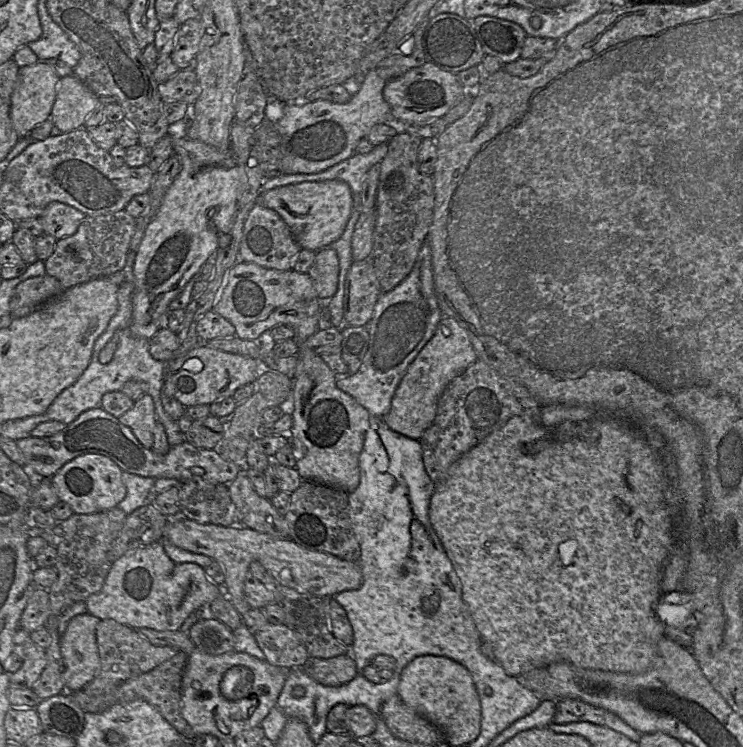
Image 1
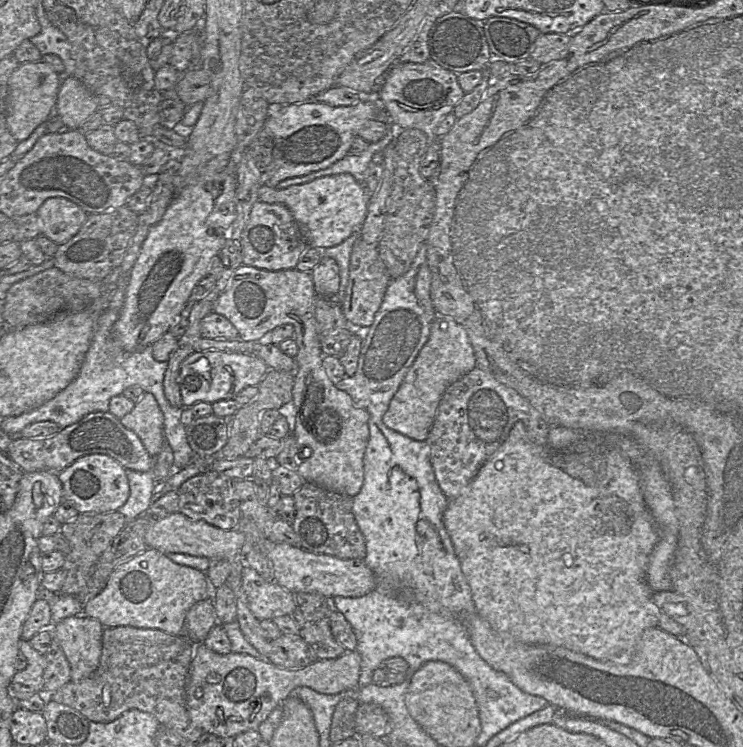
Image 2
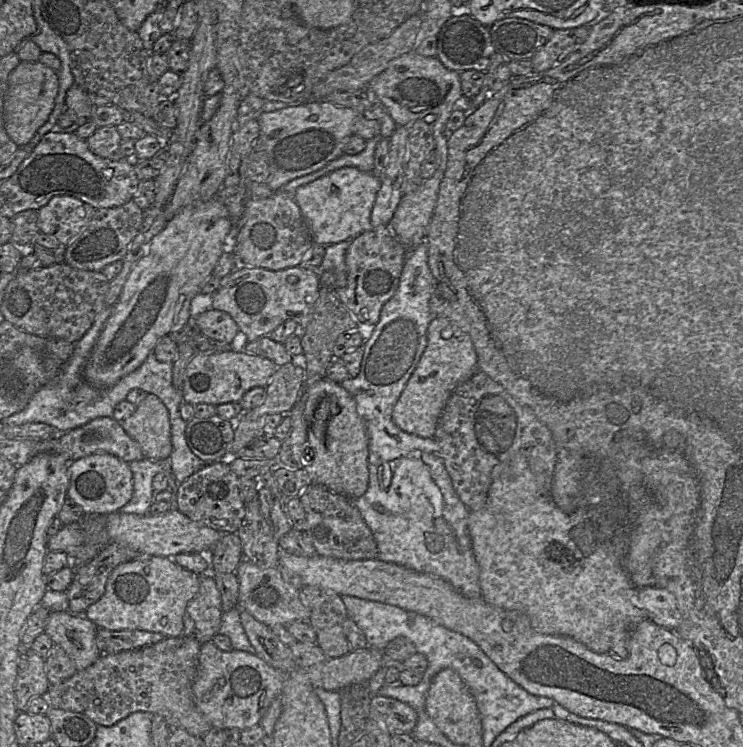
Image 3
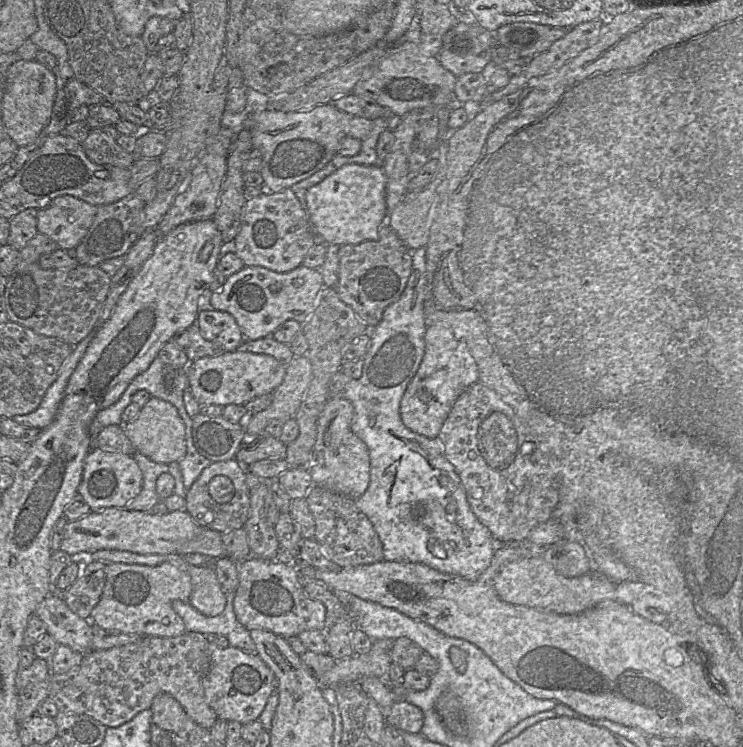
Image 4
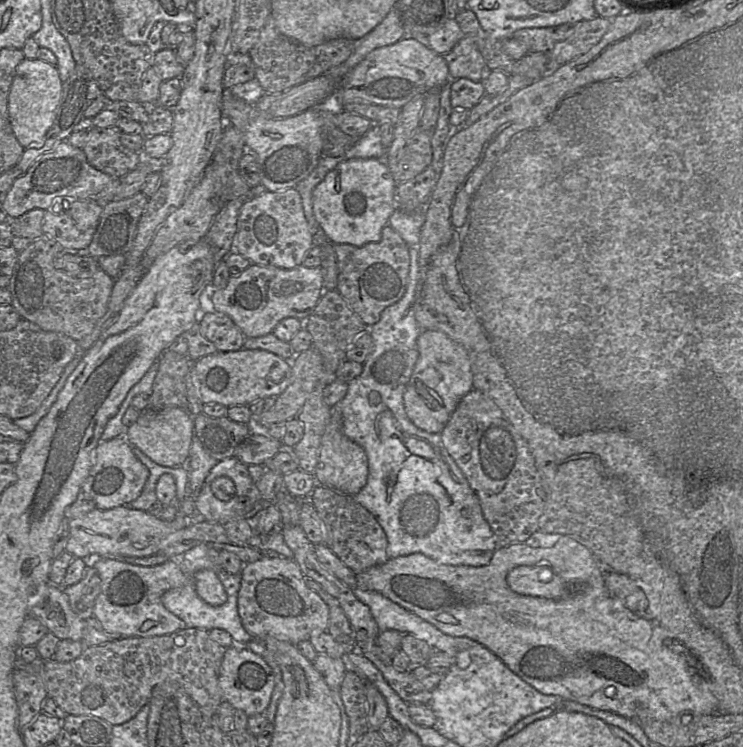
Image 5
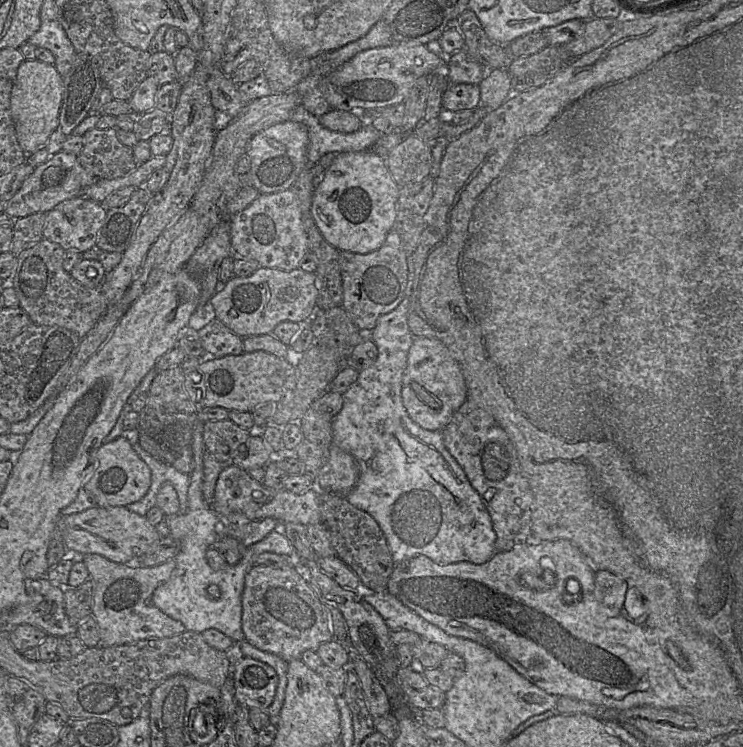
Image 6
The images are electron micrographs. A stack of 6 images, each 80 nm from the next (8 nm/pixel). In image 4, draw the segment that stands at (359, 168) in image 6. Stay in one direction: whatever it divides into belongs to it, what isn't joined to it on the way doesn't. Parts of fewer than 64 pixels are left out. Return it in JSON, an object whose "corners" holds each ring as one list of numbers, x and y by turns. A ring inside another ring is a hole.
{"corners":[[346,164,308,189,306,194,307,213,314,233,329,244,359,244,367,240,377,240,379,229,387,220,386,176,383,166]]}

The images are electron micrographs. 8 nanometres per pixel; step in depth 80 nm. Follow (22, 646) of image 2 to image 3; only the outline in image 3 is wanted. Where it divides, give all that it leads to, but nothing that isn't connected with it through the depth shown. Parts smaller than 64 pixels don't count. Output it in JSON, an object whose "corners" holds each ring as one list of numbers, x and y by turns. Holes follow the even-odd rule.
{"corners":[[23,646,28,655,28,667,19,671,15,683,16,706,19,712,26,711,29,702,36,697,46,696,50,689,47,679,45,658]]}

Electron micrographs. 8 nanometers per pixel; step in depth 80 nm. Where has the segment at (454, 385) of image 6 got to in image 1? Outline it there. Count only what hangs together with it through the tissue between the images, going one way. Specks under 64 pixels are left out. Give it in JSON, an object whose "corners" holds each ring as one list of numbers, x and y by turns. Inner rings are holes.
{"corners":[[442,316,433,336,409,365,397,386,390,409,383,417,384,423,392,431,419,441,434,421,438,401,445,388,476,360,467,331,455,319]]}

